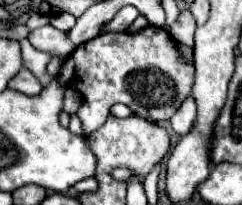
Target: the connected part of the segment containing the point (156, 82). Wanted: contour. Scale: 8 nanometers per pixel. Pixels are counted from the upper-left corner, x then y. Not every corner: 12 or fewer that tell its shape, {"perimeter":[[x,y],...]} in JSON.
{"perimeter":[[156,26],[78,46],[60,82],[84,136],[114,104],[170,120],[194,66]]}

